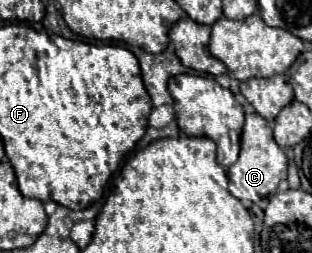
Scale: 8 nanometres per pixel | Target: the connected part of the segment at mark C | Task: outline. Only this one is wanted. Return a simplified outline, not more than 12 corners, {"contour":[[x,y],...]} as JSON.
{"contour":[[246,114],[230,194],[258,202],[286,178],[272,124]]}

